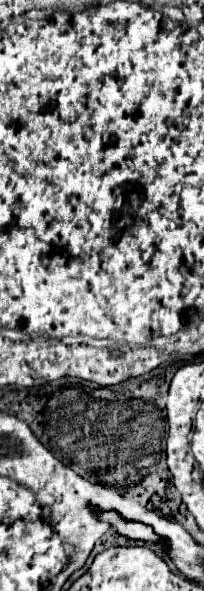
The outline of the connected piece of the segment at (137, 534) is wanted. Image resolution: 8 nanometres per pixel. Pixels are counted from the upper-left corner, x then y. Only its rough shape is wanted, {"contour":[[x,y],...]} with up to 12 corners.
{"contour":[[112,511],[100,515],[120,535],[138,541],[158,541],[152,527],[124,523]]}

